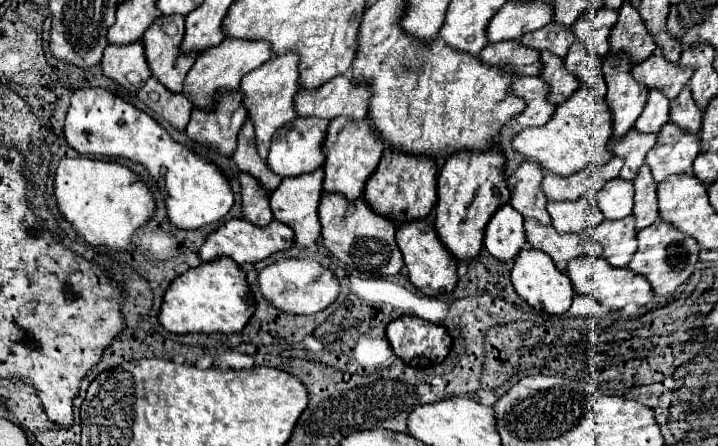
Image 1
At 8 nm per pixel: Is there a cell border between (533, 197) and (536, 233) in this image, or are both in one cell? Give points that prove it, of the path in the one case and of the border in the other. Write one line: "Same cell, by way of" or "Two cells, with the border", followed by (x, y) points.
Two cells, with the border (524, 219), (538, 220), (538, 223), (544, 224), (545, 226), (552, 225)

